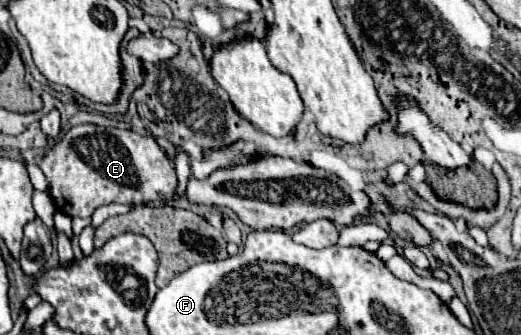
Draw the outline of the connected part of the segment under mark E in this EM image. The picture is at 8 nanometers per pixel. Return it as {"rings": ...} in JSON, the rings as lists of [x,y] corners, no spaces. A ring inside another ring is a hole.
{"rings":[[[94,123],[72,127],[44,157],[38,167],[50,183],[50,197],[68,217],[90,217],[96,207],[108,203],[140,205],[174,195],[176,171],[154,137],[126,129],[104,129]]]}

